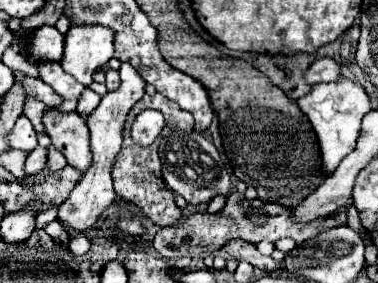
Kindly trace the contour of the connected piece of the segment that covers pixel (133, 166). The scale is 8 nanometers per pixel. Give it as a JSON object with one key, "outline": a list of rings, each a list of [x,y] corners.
{"outline":[[[125,130],[123,148],[121,148],[121,152],[115,160],[115,166],[113,166],[111,174],[113,174],[117,196],[121,200],[137,206],[157,226],[171,226],[171,224],[179,222],[181,210],[177,208],[171,190],[165,188],[165,182],[161,178],[161,162],[159,162],[159,154],[157,154],[157,142],[151,144],[151,148],[139,148],[139,144],[135,144],[131,140],[129,130]]]}

